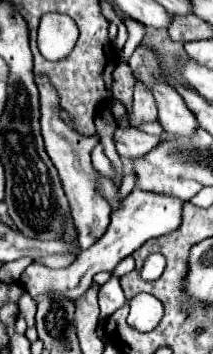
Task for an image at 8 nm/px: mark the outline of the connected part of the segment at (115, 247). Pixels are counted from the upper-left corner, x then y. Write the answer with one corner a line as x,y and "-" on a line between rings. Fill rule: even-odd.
133,189
121,205
119,211
111,213
111,223
105,235
89,249
79,253
79,259
65,267
65,269
49,269
39,263
31,263
23,273
21,273
21,285
35,297
39,293
61,293
69,299
79,299
87,293
91,287
91,277
99,271
113,271
121,259
137,251
145,241
153,237
161,237
167,233
173,233
181,225
181,213
183,213
185,201
163,195
163,193
151,193
151,191
141,191

